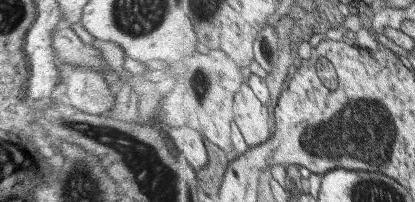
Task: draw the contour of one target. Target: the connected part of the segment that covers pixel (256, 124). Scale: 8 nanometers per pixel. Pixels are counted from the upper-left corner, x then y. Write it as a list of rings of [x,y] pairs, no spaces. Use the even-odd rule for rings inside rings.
[[[245,83],[234,96],[235,122],[241,126],[251,146],[263,144],[271,138],[271,114],[269,108],[254,95]]]

